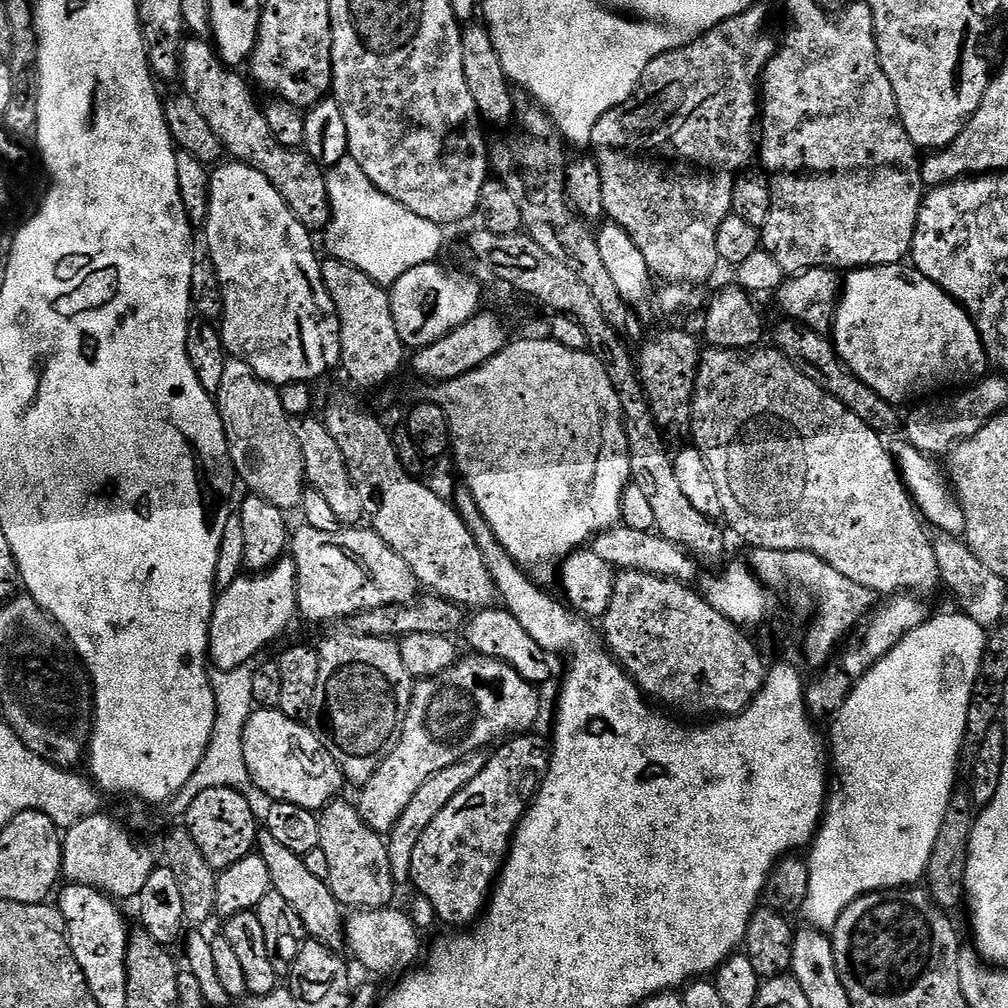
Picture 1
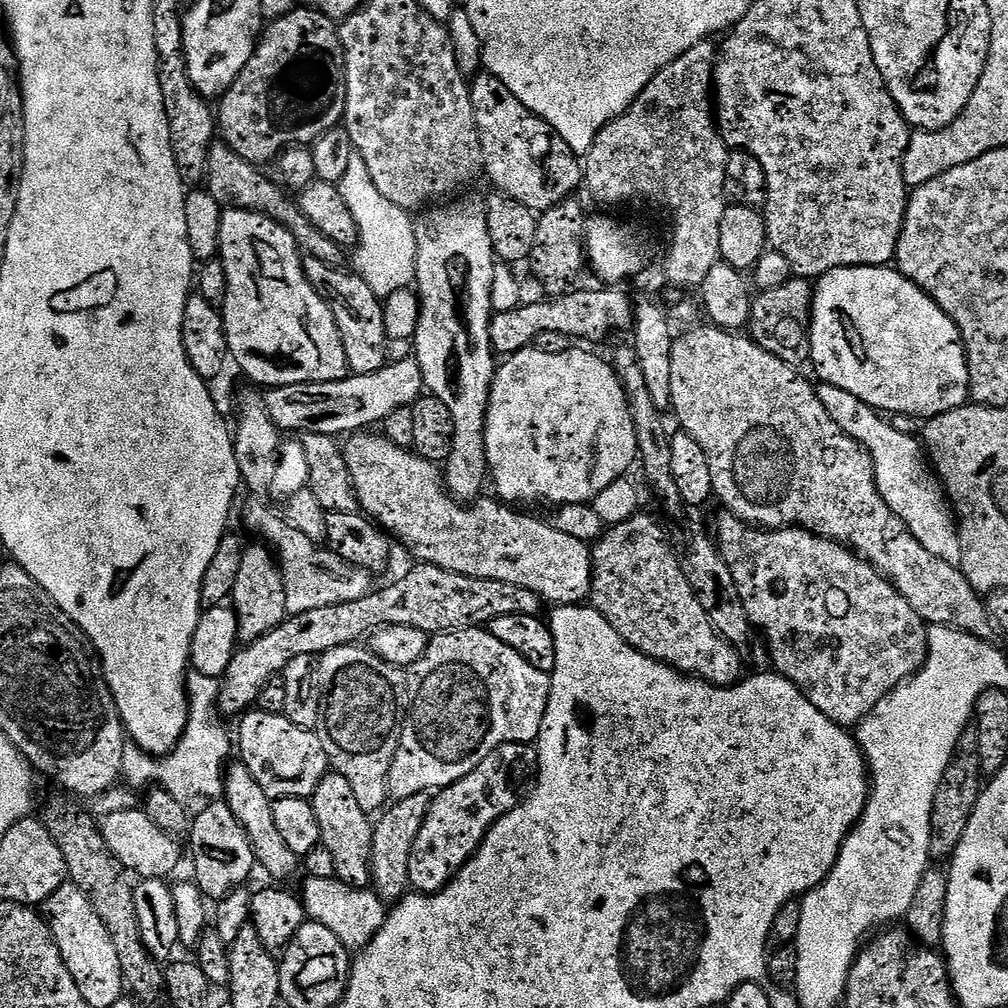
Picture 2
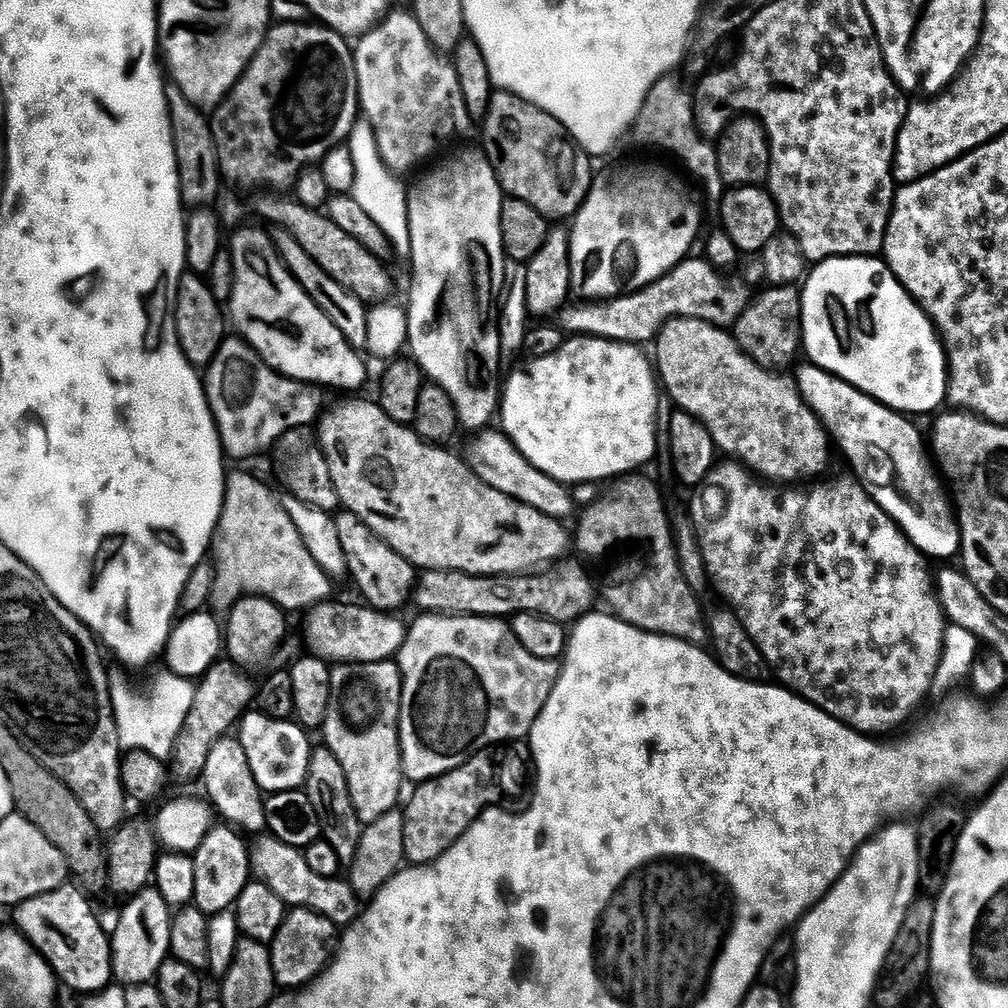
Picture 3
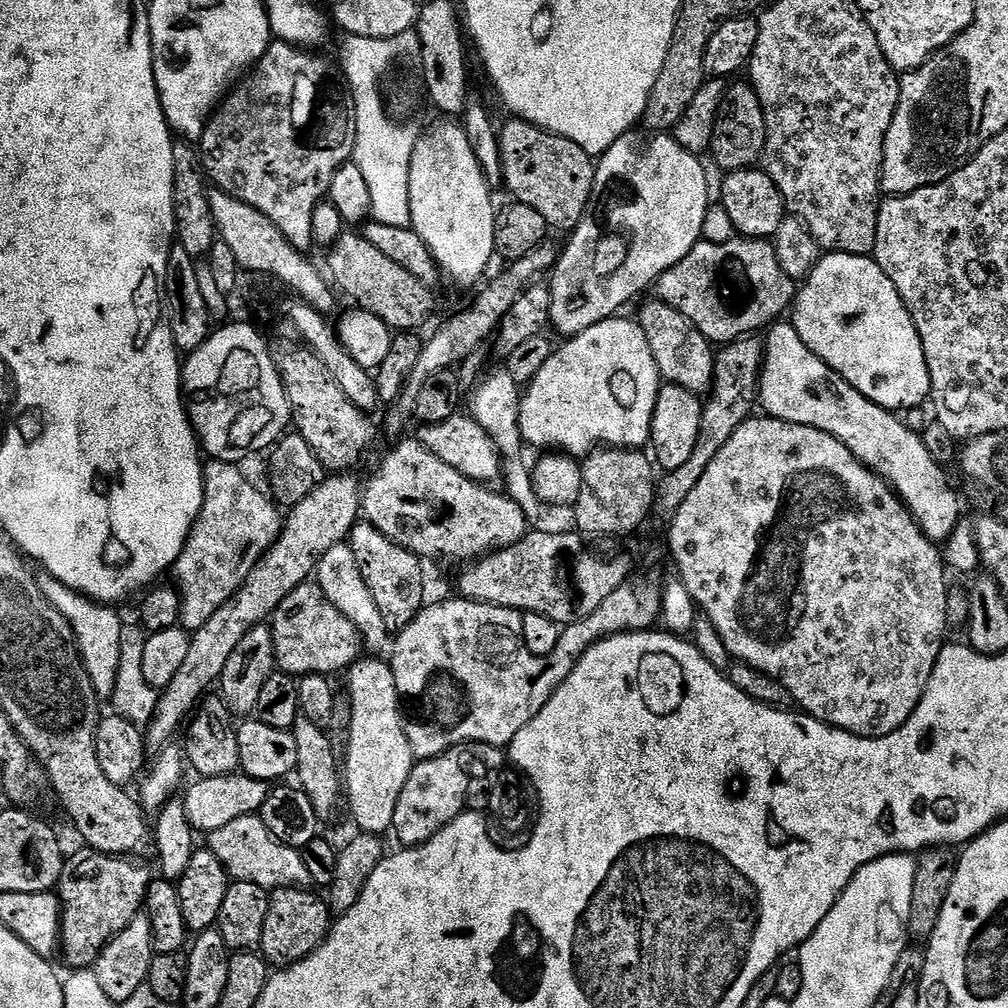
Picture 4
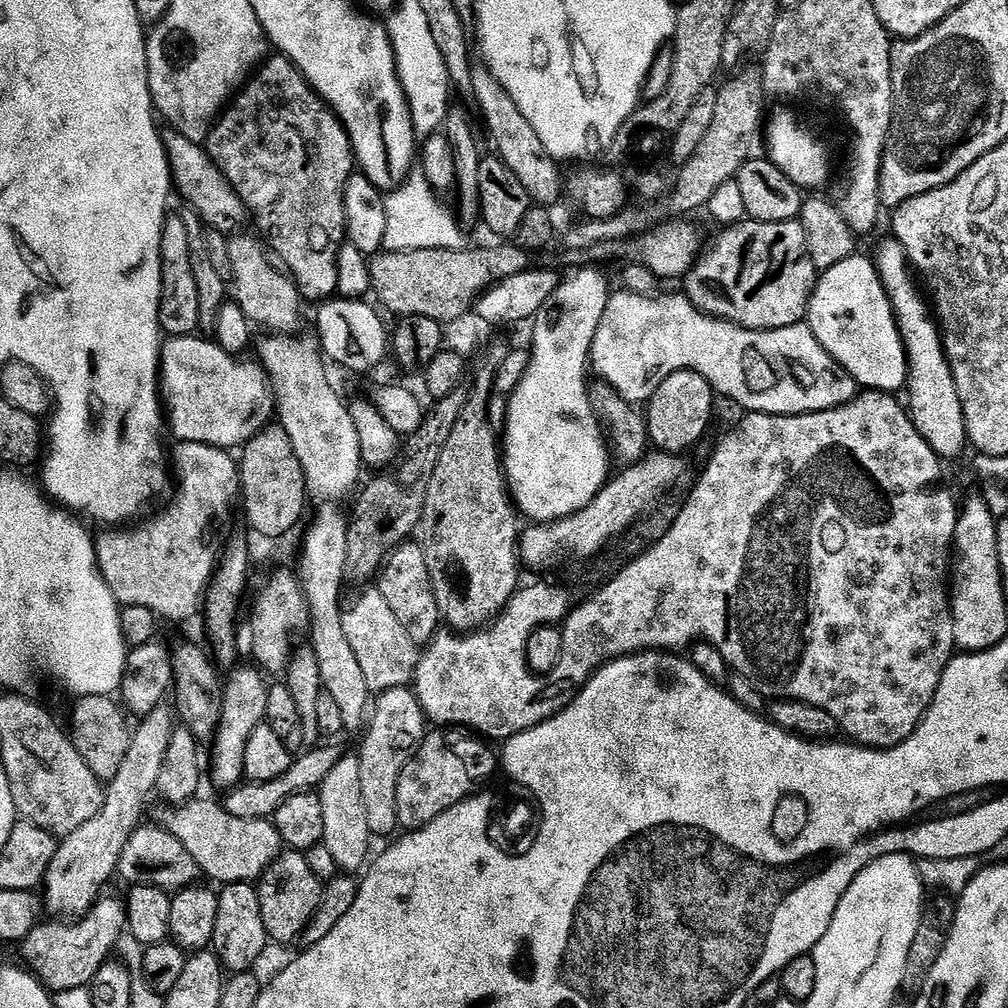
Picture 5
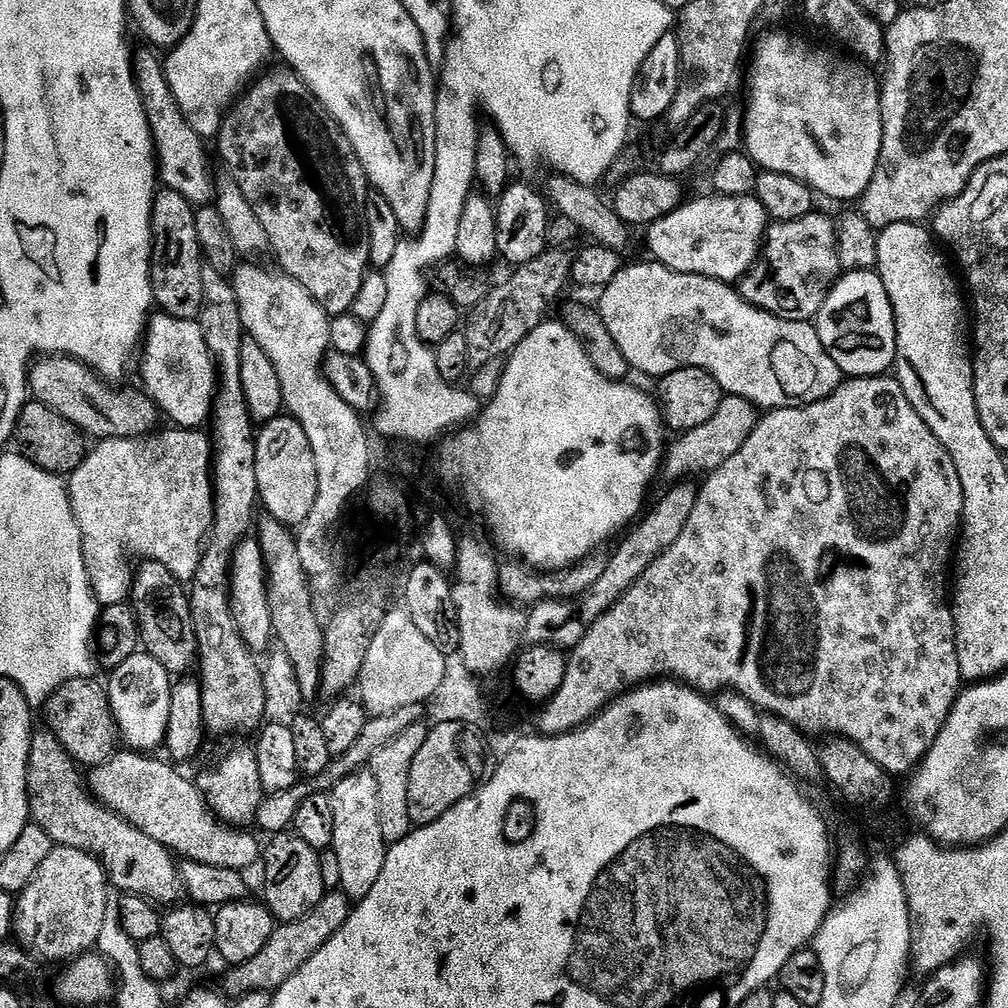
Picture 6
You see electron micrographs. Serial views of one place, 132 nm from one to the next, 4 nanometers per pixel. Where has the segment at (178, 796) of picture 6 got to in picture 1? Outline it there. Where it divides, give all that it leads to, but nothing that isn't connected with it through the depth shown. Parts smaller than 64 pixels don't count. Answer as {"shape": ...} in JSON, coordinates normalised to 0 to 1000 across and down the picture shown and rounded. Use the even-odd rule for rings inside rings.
{"shape":[[[393,899],[353,903],[341,914],[343,940],[349,943],[348,951],[358,956],[365,964],[385,968],[405,956],[417,944],[418,922],[413,920],[404,904],[396,905]]]}

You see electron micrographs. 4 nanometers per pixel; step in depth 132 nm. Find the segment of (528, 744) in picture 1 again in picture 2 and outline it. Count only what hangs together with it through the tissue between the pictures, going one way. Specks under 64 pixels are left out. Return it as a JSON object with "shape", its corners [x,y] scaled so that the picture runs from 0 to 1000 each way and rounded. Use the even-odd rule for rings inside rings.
{"shape":[[[496,744],[443,782],[438,782],[428,791],[425,806],[407,843],[406,878],[414,885],[428,887],[442,880],[456,860],[476,840],[481,826],[496,811],[508,805],[514,797],[514,789],[504,775],[508,766],[508,754],[503,745]]]}

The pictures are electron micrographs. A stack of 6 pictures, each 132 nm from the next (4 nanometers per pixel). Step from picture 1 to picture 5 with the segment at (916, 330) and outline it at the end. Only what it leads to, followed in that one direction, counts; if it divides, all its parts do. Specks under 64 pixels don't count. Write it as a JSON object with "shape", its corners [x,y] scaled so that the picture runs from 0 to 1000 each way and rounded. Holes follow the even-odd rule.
{"shape":[[[848,252],[831,260],[811,277],[800,320],[814,343],[846,373],[850,382],[889,391],[901,379],[901,353],[868,261],[853,254]]]}

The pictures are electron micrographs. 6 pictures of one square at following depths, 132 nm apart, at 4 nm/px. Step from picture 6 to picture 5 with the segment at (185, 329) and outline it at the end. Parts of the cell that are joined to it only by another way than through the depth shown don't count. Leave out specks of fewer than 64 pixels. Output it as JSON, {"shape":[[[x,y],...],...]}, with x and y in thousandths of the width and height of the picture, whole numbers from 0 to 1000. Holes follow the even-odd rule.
{"shape":[[[191,331],[164,336],[159,347],[159,383],[169,429],[171,425],[176,433],[174,436],[179,438],[200,438],[223,446],[237,445],[271,420],[274,394],[266,380],[266,370],[253,356],[235,355],[209,336],[197,337],[196,334]]]}

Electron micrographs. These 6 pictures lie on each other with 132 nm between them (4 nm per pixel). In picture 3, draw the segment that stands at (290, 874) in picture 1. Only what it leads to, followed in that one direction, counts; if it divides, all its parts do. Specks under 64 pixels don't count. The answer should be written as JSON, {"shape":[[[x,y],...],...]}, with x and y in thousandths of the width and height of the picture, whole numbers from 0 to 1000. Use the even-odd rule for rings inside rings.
{"shape":[[[225,728],[208,740],[204,748],[204,760],[200,767],[200,775],[205,793],[215,807],[223,810],[225,816],[239,826],[258,827],[265,822],[263,787],[258,785],[256,776],[252,772],[252,764],[248,764],[248,755],[244,753],[244,744],[240,744],[237,733],[233,729]]]}

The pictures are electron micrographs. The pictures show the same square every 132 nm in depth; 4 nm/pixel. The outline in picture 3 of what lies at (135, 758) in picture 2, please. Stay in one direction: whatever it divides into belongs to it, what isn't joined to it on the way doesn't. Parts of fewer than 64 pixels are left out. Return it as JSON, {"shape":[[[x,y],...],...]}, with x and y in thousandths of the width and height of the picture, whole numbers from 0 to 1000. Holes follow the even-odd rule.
{"shape":[[[166,665],[155,667],[134,679],[125,668],[112,666],[107,684],[120,739],[127,744],[145,744],[153,748],[153,752],[164,755],[168,751],[171,737],[185,716],[185,708],[188,708],[188,700],[192,700],[194,679],[188,672]]]}

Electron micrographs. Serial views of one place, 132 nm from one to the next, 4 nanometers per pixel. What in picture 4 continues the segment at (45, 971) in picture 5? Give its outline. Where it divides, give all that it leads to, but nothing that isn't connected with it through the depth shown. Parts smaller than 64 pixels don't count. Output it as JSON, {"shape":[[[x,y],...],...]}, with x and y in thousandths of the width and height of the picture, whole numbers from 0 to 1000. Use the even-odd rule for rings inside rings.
{"shape":[[[86,839],[80,840],[80,845],[75,845],[66,850],[63,855],[63,862],[60,868],[59,884],[62,886],[62,949],[68,956],[68,961],[90,961],[94,957],[95,952],[101,946],[101,942],[116,929],[121,923],[125,923],[125,919],[129,919],[129,915],[134,909],[140,908],[141,902],[144,900],[147,891],[147,881],[153,872],[153,865],[143,857],[138,857],[138,852],[124,851],[123,849],[106,849],[103,845],[95,845]]]}

